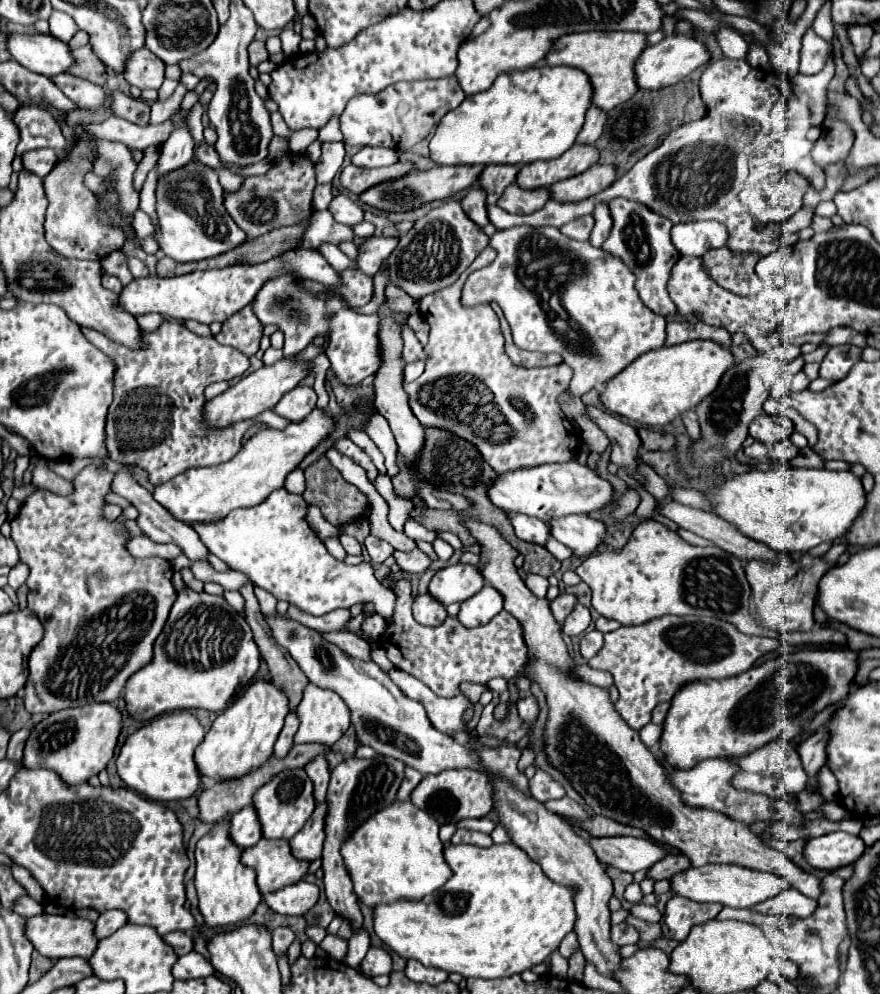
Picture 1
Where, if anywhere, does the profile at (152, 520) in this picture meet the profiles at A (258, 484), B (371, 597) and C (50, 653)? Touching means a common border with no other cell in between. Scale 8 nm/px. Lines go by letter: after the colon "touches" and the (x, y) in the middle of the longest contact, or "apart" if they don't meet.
A: touches (169, 511)
B: touches (199, 537)
C: touches (111, 483)

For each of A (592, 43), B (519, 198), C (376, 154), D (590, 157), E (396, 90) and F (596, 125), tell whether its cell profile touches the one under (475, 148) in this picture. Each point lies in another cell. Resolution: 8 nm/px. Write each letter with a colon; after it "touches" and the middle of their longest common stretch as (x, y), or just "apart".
A: touches (582, 71)
B: apart
C: apart
D: touches (549, 159)
E: touches (448, 111)
F: touches (584, 123)

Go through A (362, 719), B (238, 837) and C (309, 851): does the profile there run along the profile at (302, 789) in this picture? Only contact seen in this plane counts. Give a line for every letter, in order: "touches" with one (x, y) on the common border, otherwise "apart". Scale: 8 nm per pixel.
A: apart
B: touches (258, 820)
C: touches (304, 824)

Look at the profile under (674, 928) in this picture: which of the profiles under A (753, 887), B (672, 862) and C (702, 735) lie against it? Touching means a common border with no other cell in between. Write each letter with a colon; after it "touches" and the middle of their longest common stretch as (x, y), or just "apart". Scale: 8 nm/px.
A: touches (697, 901)
B: apart
C: apart

